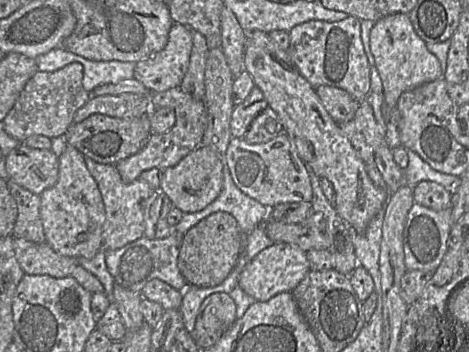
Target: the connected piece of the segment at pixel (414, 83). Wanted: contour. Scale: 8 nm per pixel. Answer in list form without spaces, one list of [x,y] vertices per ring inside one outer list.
[[[406,13],[391,14],[375,22],[370,32],[370,50],[382,81],[384,102],[393,111],[398,110],[397,102],[402,93],[442,77],[439,60],[428,51],[426,43],[416,34]]]

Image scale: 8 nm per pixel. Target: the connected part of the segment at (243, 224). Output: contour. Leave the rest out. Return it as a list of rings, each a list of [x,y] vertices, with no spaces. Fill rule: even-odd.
[[[224,160],[223,187],[219,196],[201,211],[184,213],[182,219],[173,230],[184,235],[202,219],[217,211],[231,214],[237,221],[243,236],[247,236],[258,225],[271,219],[269,208],[244,194],[235,185]]]

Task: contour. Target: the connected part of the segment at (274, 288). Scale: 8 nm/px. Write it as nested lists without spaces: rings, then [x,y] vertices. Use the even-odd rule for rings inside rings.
[[[274,243],[258,253],[242,270],[238,286],[257,302],[267,302],[277,294],[292,292],[309,273],[306,253],[297,246]]]

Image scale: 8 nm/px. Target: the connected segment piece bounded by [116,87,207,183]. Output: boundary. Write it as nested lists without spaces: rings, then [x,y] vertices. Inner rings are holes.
[[[175,87],[164,92],[151,93],[150,102],[151,111],[159,108],[173,109],[176,121],[169,131],[151,135],[146,145],[138,153],[120,161],[116,165],[122,180],[126,183],[138,180],[145,170],[152,168],[165,170],[175,166],[203,143],[207,128],[207,113],[203,100],[197,100],[182,91],[180,87]]]

